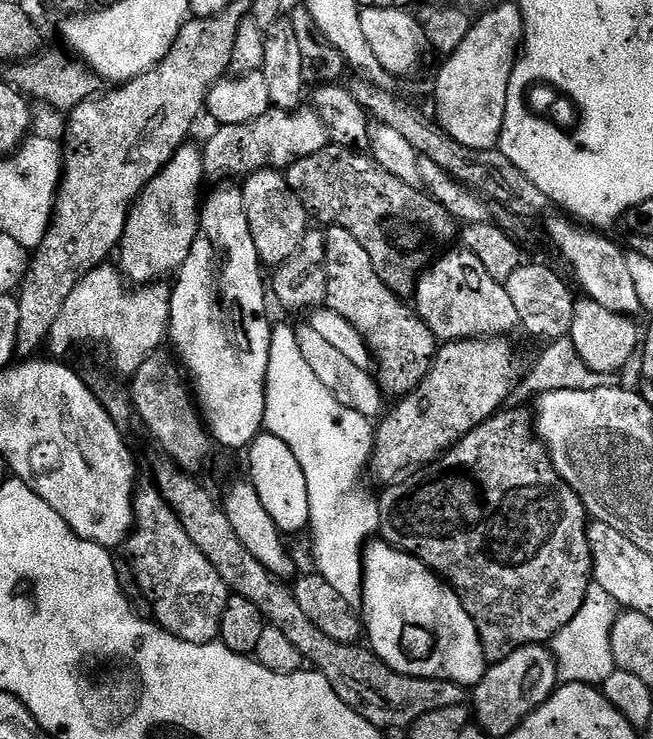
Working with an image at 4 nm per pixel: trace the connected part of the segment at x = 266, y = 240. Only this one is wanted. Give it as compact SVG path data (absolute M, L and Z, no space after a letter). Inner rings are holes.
M263 168L243 181L246 219L261 265L285 264L298 250L302 238L310 231L308 211L298 202L298 194L290 190L288 177L275 168Z

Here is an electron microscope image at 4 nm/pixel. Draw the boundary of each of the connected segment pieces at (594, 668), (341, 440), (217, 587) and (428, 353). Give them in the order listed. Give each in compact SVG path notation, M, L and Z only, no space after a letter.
M595 582L588 585L586 598L582 602L582 610L570 618L566 626L550 641L550 651L556 659L556 675L566 684L603 685L610 674L617 671L612 657L610 634L618 615L616 601L606 594Z
M277 323L272 329L263 427L290 446L298 466L302 466L302 474L306 474L315 571L348 604L359 605L364 598L364 549L380 531L379 503L364 492L356 492L372 458L374 424L358 410L342 406L322 386L306 358L302 358L302 350L298 350L293 325Z
M154 486L147 487L141 487L134 497L134 527L126 541L128 564L132 567L132 573L142 594L152 607L155 623L182 642L211 644L219 637L222 610L226 606L230 591L206 555L198 550L198 546L194 546L194 542L190 542L190 534L182 530L178 514L174 514L174 510L164 501L159 490Z
M329 227L324 237L328 263L327 307L333 308L358 334L362 334L372 351L376 382L388 398L403 398L412 393L426 378L438 351L436 335L415 307L408 308L403 299L395 296L378 278L370 254L362 250L358 238L350 230Z

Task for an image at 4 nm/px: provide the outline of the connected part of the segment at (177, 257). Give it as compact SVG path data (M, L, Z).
M185 142L172 155L168 165L145 186L128 213L126 230L118 249L118 267L125 281L136 286L147 286L179 272L199 232L202 207L200 187L204 183L203 151L195 148L192 142Z

